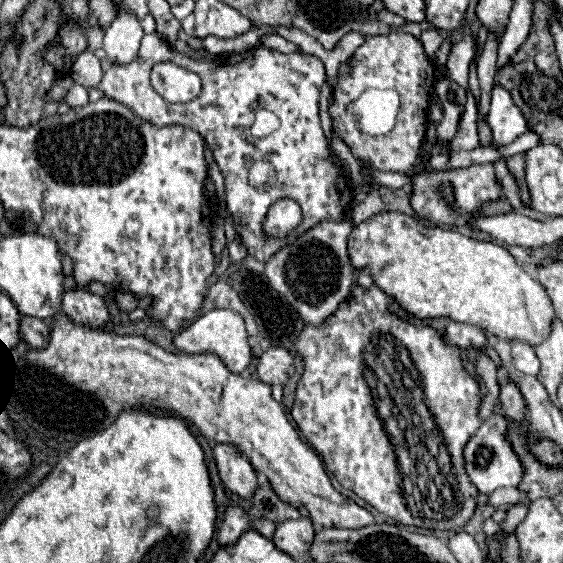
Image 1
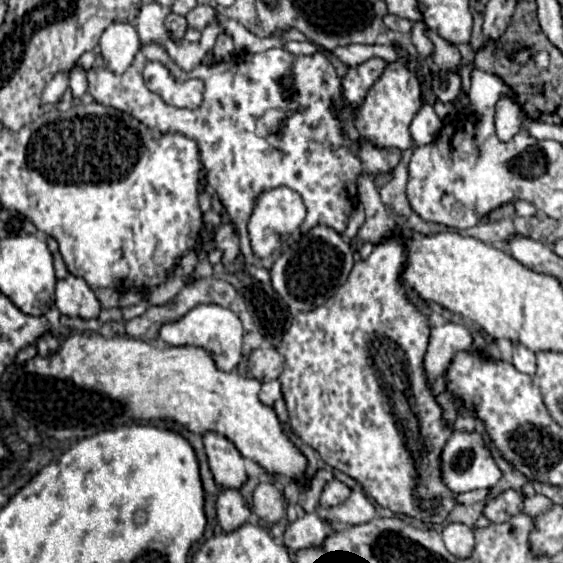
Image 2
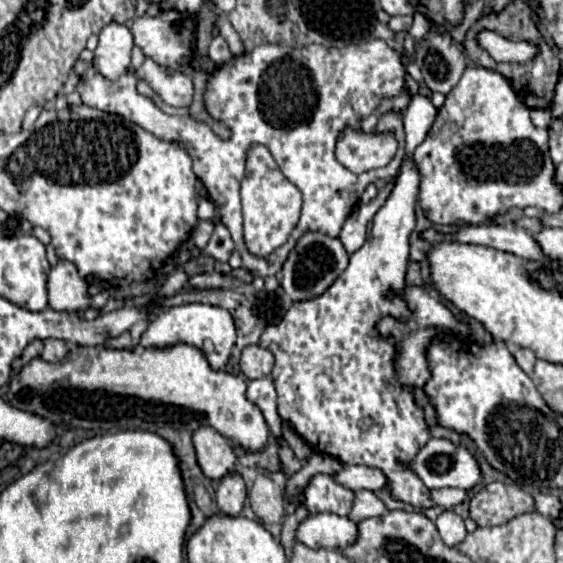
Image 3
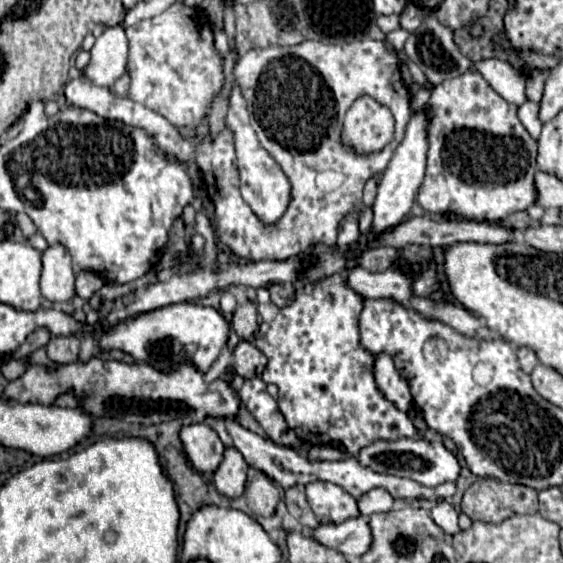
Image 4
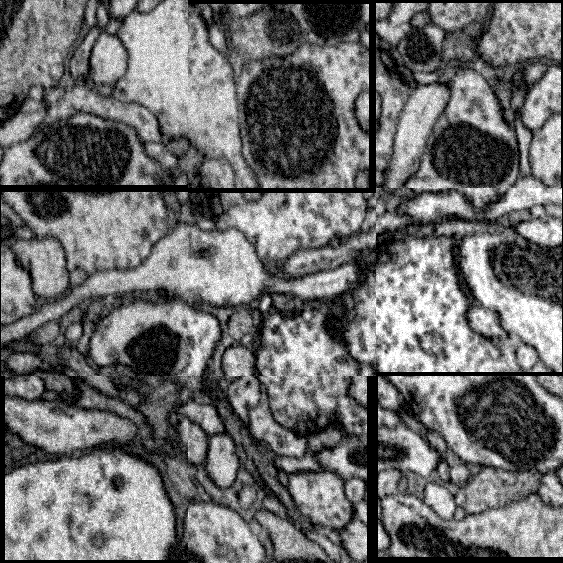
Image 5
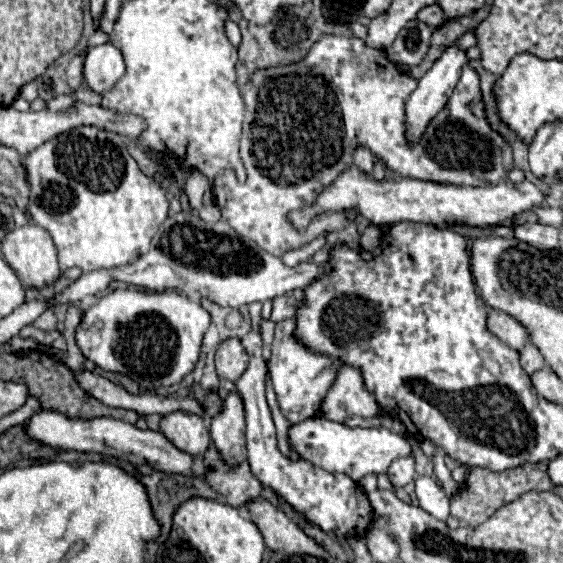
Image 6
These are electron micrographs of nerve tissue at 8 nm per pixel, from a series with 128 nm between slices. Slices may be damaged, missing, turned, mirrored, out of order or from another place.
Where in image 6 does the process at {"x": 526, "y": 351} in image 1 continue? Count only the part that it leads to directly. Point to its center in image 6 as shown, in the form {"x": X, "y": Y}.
{"x": 531, "y": 359}

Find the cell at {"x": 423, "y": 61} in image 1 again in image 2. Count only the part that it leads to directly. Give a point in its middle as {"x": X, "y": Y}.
{"x": 385, "y": 118}

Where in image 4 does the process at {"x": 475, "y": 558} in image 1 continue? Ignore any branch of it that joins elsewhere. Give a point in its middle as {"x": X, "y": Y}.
{"x": 447, "y": 518}

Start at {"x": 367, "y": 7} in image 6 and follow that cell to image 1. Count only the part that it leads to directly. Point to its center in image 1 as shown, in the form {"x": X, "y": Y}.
{"x": 410, "y": 4}

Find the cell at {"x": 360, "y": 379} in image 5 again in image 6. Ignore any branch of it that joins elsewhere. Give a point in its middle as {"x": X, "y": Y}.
{"x": 349, "y": 398}

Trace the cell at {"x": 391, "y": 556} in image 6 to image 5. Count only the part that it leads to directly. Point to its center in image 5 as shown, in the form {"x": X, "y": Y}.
{"x": 359, "y": 542}

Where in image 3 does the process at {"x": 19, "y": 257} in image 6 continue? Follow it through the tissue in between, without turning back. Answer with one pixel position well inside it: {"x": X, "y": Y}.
{"x": 68, "y": 292}

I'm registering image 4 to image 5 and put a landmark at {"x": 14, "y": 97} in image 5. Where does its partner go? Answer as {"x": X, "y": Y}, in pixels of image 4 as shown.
{"x": 14, "y": 100}

